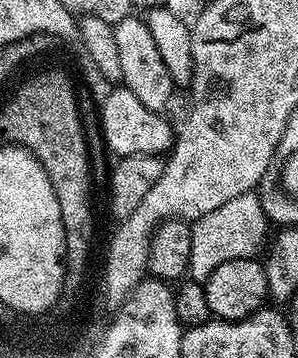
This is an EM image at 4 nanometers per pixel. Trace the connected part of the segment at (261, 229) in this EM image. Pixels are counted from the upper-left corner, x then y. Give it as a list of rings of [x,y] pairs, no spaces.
[[[256,192],[238,195],[223,203],[223,207],[211,211],[211,215],[203,215],[191,225],[191,259],[188,276],[192,280],[204,283],[215,271],[215,267],[223,267],[223,263],[231,263],[231,259],[256,258],[257,252],[266,248],[270,240],[271,222],[265,217],[263,203]]]

